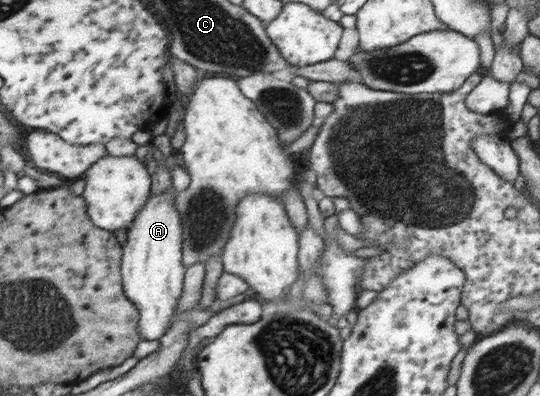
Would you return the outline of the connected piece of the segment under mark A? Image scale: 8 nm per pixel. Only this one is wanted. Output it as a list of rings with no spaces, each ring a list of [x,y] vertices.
[[[152,191],[152,197],[126,231],[121,272],[125,294],[142,312],[139,330],[146,341],[161,341],[169,333],[172,315],[178,313],[176,305],[184,291],[186,265],[183,259],[185,228],[182,214],[177,206],[179,194]]]

